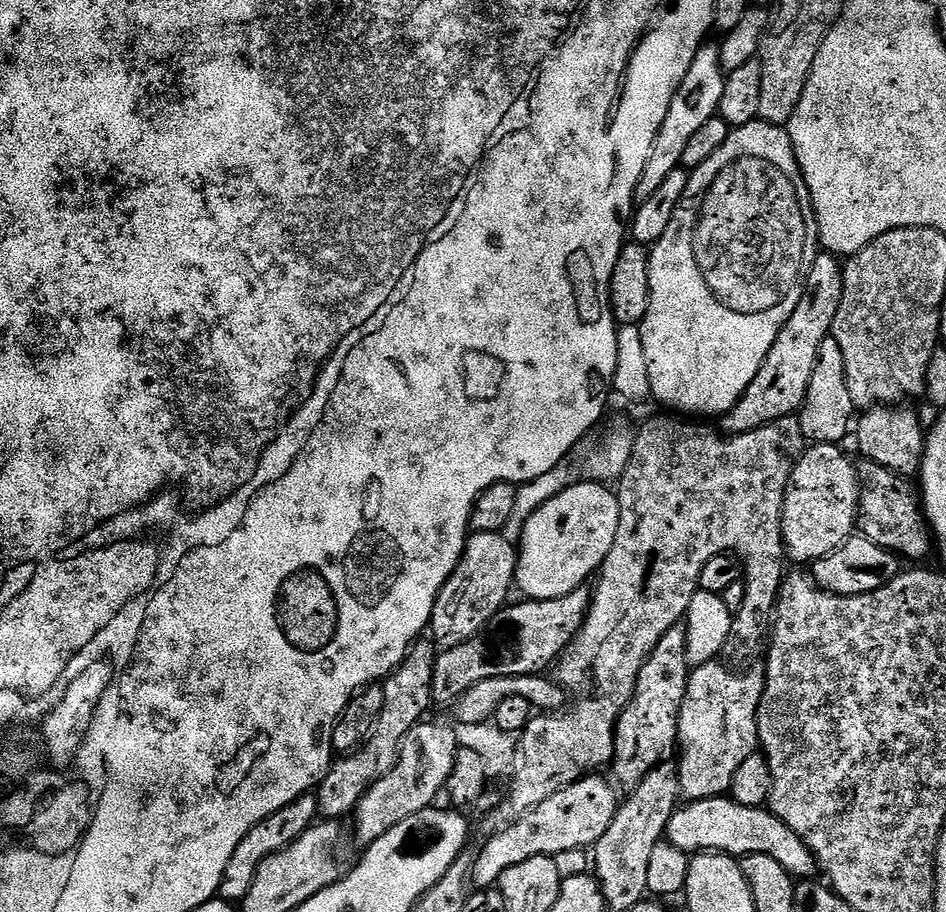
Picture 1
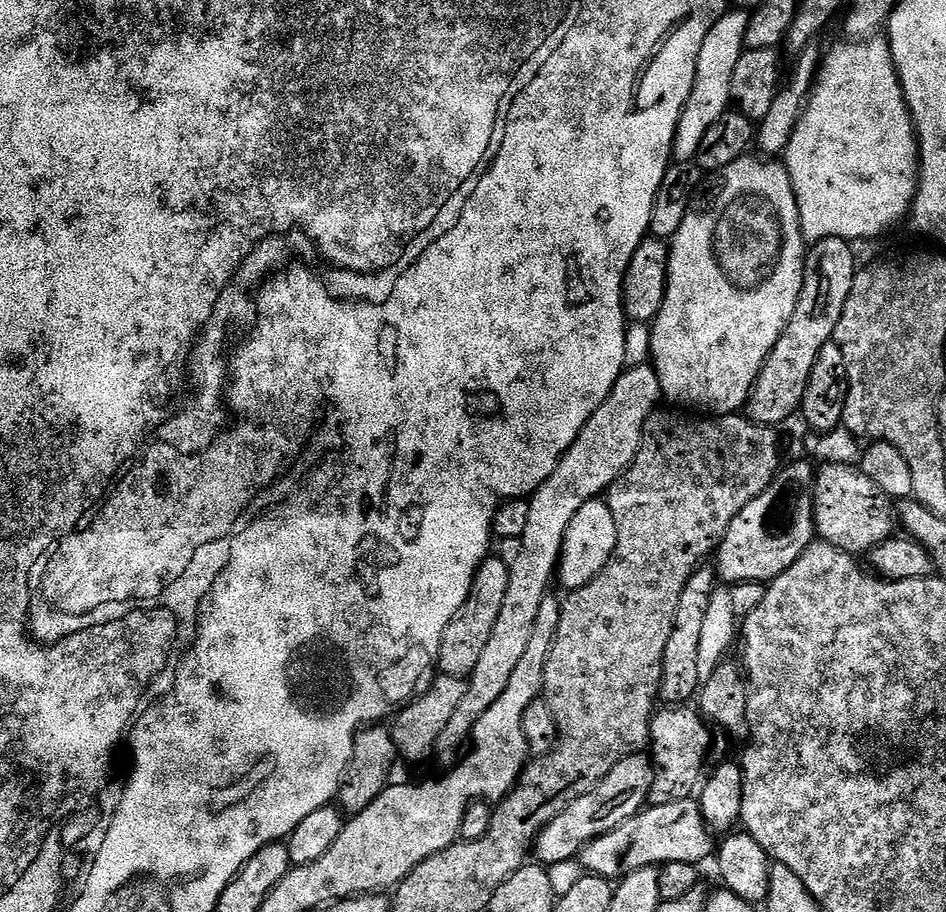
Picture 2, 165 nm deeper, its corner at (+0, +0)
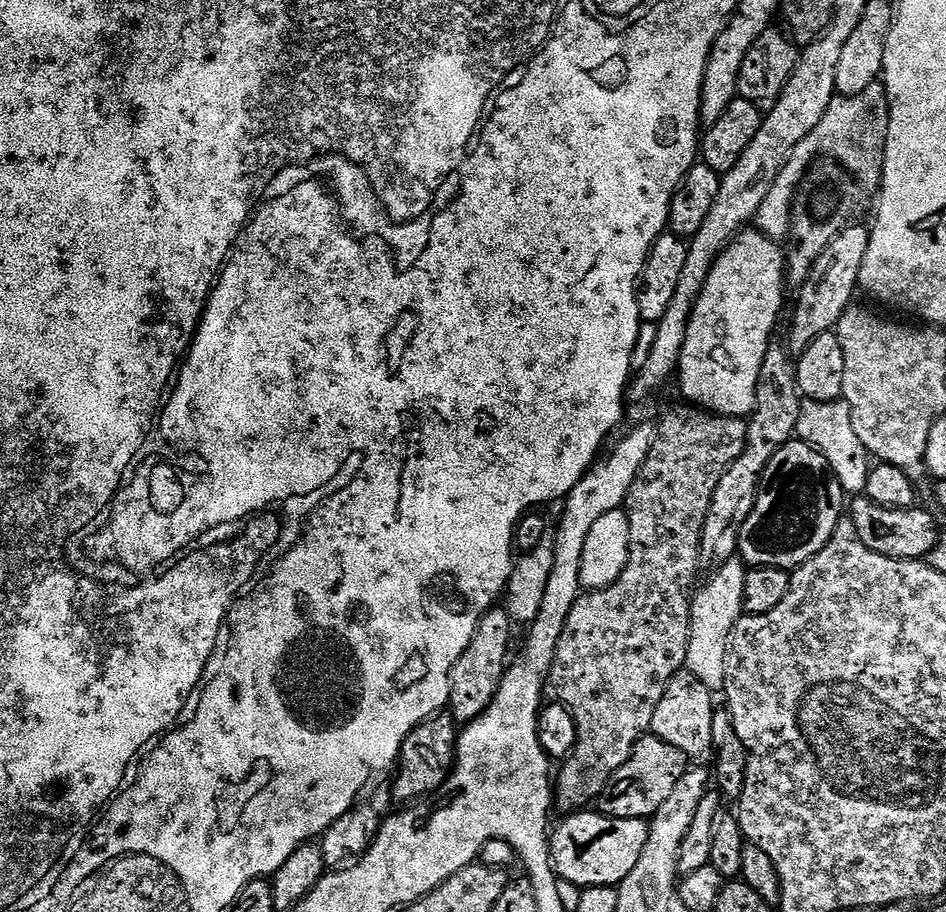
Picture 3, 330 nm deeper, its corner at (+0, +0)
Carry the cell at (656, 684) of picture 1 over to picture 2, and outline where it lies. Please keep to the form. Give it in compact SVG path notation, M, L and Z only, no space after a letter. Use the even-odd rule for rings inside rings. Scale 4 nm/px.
M701 566L690 574L686 590L678 597L678 614L674 614L674 630L670 630L670 642L666 642L666 654L662 666L660 700L668 706L680 706L701 691L702 681L698 678L698 642L702 639L702 625L710 598L714 598L718 587L715 567Z

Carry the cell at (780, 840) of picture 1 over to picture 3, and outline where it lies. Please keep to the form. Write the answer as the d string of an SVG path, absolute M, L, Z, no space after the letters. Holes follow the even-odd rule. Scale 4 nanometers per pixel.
M581 810L563 819L550 836L552 867L559 879L574 882L581 890L619 886L626 874L634 870L638 858L642 858L642 850L646 850L647 819L606 816L599 810Z

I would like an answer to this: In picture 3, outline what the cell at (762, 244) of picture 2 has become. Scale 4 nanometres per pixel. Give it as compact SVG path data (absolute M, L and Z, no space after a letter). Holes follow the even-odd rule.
M759 230L748 231L737 233L714 262L682 342L680 392L689 405L718 416L752 415L758 370L784 308L786 261L781 245Z

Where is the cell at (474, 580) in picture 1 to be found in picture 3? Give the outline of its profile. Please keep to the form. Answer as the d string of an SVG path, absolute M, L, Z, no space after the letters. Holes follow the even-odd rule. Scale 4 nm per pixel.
M494 606L478 622L474 630L474 638L470 638L470 646L466 646L462 658L454 662L450 674L448 703L453 720L457 722L476 720L484 713L486 706L490 706L510 660L508 647L512 644L512 629L514 623L504 606Z

